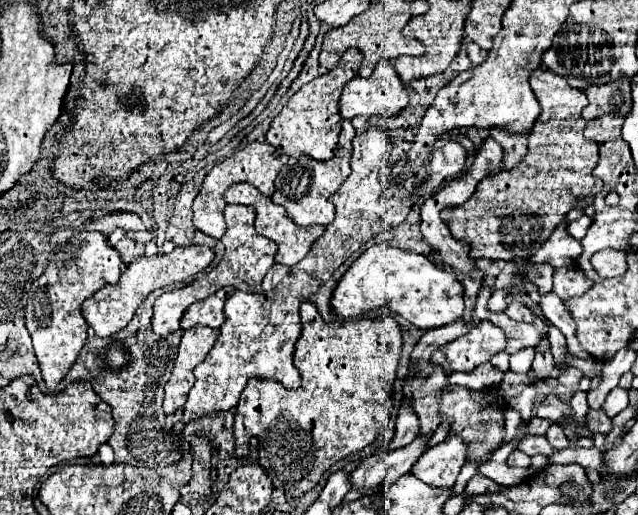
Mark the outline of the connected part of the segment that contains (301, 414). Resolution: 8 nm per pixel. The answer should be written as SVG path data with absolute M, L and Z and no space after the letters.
M306 301L300 307L302 335L296 343L294 365L302 375L302 385L296 391L288 391L278 381L266 379L250 379L242 397L238 401L238 409L234 415L234 435L236 435L236 457L242 455L242 447L238 447L238 439L248 441L248 437L258 437L258 461L268 471L274 485L282 485L286 497L298 497L312 489L326 469L330 469L336 461L364 449L370 445L376 435L388 425L388 417L395 421L398 415L398 397L392 393L398 359L402 351L402 333L400 325L390 315L380 315L376 319L350 319L344 323L326 323L318 313L316 305Z

